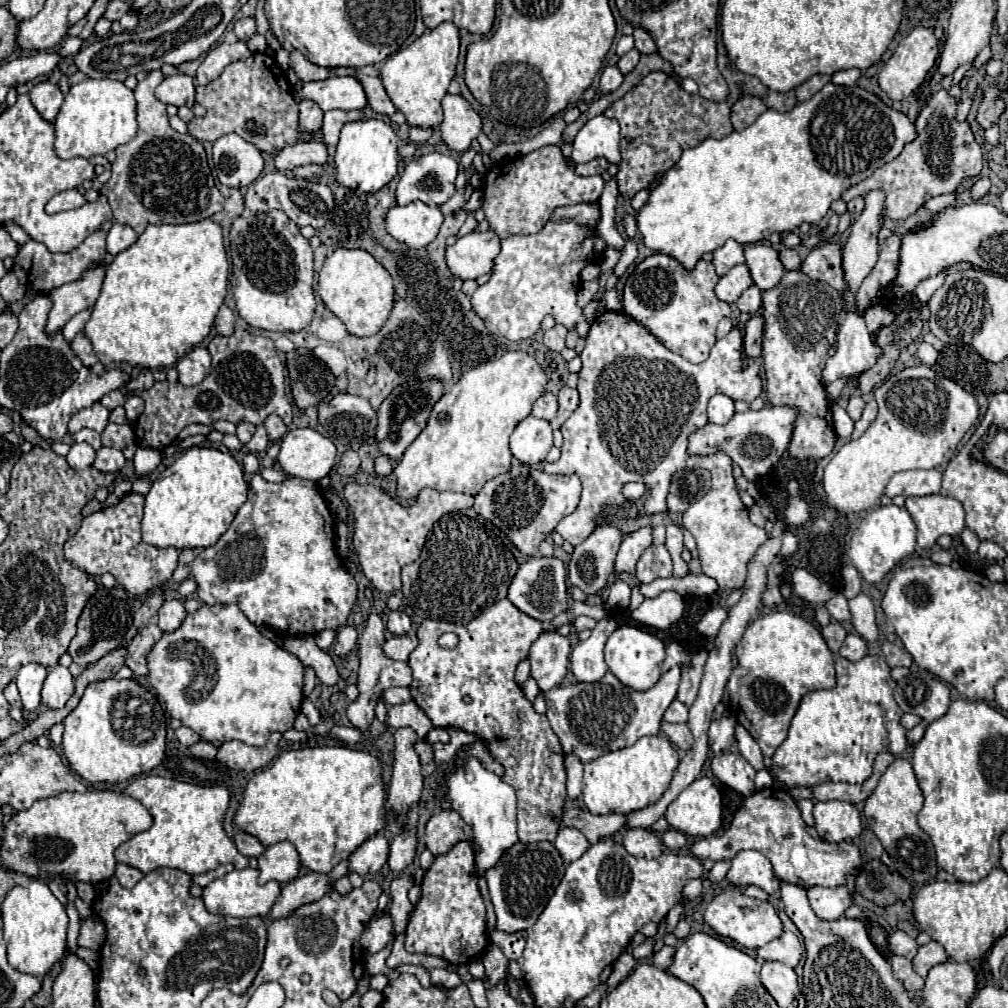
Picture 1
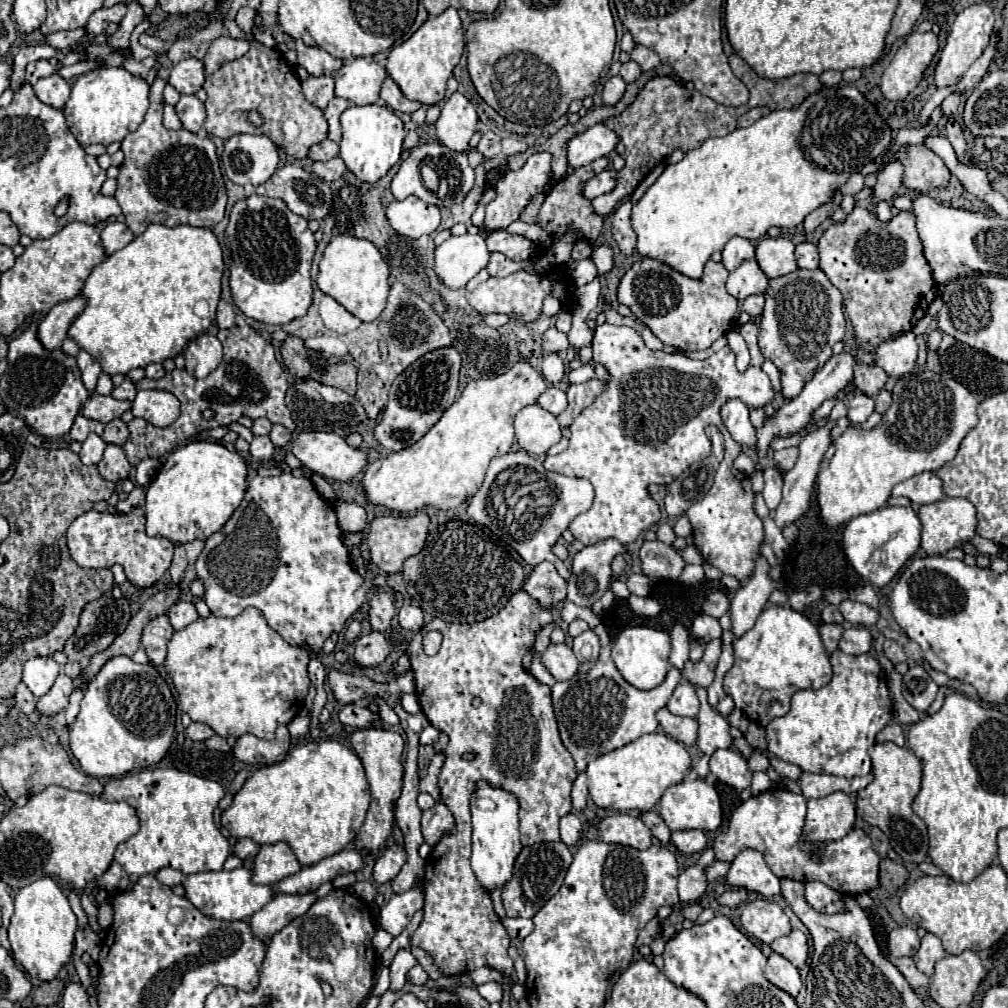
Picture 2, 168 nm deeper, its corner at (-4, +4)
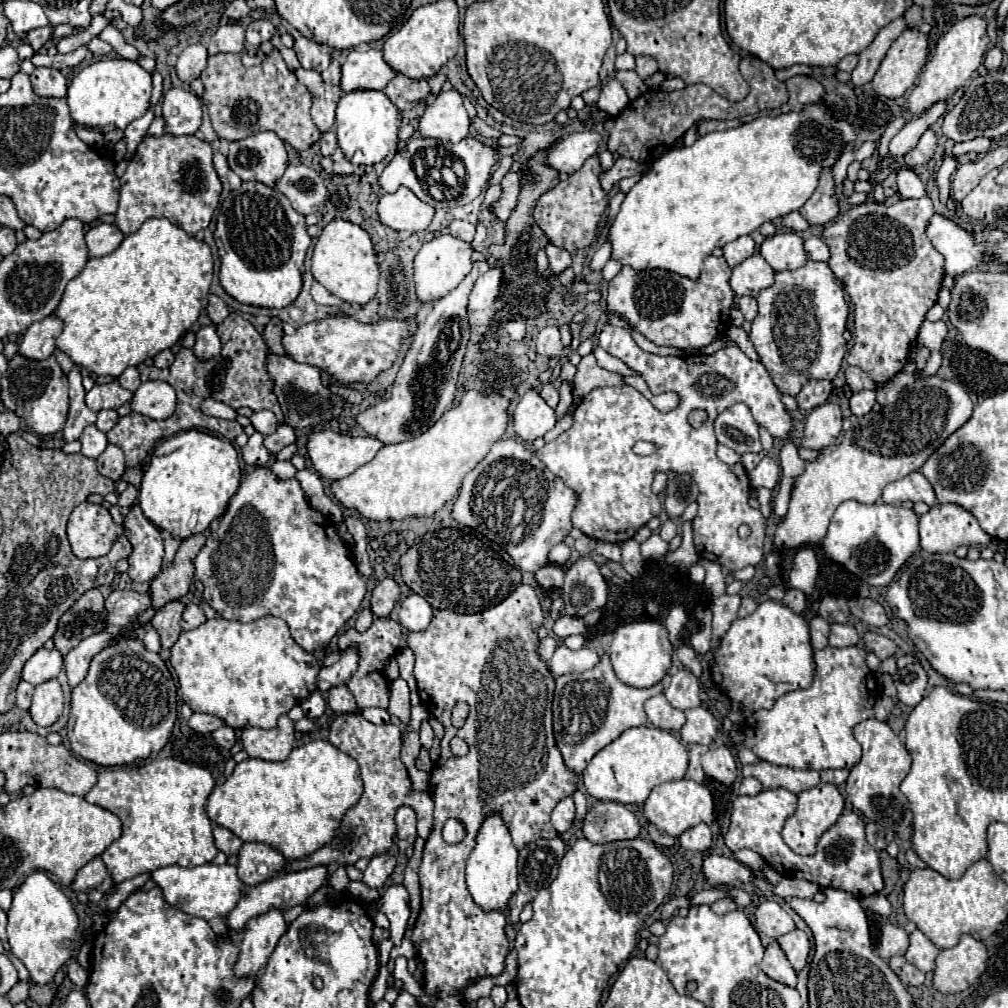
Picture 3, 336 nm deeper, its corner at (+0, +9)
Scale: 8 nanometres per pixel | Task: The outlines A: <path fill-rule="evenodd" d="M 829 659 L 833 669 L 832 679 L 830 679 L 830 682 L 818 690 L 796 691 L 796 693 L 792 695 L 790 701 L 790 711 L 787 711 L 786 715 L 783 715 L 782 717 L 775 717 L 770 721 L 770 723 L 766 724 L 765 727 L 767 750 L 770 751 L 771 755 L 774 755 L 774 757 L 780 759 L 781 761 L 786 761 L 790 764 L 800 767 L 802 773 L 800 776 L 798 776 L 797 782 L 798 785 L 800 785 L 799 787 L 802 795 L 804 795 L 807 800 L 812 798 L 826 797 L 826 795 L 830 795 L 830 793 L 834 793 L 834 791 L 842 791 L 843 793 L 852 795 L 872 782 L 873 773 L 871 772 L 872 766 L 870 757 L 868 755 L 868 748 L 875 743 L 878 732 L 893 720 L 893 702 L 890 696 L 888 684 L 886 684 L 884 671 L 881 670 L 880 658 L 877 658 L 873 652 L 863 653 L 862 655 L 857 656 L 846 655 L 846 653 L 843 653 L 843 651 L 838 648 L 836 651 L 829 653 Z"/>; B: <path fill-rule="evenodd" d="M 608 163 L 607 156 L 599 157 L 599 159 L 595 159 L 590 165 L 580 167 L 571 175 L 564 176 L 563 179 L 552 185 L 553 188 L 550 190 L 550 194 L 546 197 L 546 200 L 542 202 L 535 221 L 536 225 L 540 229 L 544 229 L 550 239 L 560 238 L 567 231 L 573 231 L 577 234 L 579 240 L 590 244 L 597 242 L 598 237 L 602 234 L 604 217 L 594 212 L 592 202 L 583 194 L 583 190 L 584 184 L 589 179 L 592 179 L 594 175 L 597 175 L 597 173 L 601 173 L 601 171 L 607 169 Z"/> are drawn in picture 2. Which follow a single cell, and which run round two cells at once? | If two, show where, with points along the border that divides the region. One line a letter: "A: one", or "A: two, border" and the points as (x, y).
A: two, border (802, 771), (824, 772), (844, 776), (848, 779), (867, 775), (870, 771)
B: one

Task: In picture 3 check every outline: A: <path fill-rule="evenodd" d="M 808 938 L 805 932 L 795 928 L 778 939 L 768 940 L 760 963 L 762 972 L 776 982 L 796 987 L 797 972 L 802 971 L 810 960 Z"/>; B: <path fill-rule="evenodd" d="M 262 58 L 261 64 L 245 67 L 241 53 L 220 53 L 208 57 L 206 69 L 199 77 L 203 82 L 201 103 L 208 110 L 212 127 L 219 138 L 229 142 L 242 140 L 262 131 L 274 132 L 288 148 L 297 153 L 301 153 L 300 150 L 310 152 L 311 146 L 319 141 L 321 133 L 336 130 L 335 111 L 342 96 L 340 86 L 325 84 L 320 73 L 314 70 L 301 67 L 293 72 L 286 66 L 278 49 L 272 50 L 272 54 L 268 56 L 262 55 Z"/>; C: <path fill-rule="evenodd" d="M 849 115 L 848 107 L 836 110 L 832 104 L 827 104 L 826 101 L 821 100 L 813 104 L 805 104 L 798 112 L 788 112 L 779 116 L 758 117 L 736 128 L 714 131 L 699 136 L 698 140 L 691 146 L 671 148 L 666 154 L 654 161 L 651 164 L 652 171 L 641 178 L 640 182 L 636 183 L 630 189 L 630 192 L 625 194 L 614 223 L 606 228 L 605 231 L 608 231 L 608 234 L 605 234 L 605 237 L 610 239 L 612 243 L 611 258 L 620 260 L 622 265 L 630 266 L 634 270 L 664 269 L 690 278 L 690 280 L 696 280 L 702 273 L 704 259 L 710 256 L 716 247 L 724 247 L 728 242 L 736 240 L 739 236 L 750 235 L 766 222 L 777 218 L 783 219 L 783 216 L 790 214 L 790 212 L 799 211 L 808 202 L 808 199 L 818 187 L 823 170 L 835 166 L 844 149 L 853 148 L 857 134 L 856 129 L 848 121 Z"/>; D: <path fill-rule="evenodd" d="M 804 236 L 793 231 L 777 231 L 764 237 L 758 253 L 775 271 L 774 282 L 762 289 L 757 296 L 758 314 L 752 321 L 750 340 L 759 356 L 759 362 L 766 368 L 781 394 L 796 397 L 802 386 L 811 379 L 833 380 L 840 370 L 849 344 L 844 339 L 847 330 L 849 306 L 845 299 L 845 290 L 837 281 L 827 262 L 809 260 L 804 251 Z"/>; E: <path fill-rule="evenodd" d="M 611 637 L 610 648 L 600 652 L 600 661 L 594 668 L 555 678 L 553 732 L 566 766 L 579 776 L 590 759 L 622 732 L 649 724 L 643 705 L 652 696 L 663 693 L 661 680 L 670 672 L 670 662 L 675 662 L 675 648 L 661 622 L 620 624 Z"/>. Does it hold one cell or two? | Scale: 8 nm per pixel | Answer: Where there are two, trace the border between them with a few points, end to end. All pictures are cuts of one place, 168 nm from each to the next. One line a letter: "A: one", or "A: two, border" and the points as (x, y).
A: two, border (775, 939), (785, 956), (796, 972)
B: two, border (295, 72), (296, 78), (310, 92), (312, 99), (310, 116), (321, 132)
C: one
D: two, border (808, 258), (804, 265), (796, 269), (775, 272)
E: two, border (605, 651), (613, 672), (624, 683), (633, 687), (649, 687), (661, 681)

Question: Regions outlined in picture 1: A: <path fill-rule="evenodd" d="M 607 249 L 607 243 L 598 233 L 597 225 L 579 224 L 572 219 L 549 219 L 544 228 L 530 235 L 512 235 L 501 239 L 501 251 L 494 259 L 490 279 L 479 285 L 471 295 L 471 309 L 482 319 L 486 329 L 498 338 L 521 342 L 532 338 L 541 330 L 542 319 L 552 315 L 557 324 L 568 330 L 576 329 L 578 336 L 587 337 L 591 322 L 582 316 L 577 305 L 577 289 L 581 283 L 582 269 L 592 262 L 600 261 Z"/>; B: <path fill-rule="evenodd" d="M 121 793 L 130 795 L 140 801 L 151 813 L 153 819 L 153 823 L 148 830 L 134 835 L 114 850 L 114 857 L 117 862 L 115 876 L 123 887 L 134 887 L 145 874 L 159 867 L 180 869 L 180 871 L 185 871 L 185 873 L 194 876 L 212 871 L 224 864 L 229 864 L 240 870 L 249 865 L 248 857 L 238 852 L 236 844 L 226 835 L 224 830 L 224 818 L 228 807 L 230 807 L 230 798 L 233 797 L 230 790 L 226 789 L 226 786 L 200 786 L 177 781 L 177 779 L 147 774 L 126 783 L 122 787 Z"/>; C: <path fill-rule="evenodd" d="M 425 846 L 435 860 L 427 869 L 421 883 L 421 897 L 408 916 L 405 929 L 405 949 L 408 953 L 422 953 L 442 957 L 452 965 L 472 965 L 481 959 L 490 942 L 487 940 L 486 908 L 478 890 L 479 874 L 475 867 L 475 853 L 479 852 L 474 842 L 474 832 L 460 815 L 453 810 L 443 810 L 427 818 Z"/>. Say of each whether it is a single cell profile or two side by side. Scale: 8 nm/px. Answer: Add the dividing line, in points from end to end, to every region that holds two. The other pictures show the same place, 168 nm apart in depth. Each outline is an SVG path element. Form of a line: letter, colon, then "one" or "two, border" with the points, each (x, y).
A: one
B: two, border (117, 863), (124, 862), (130, 864), (145, 873)
C: two, border (475, 852), (465, 841), (461, 841), (447, 853), (440, 854), (435, 858)

